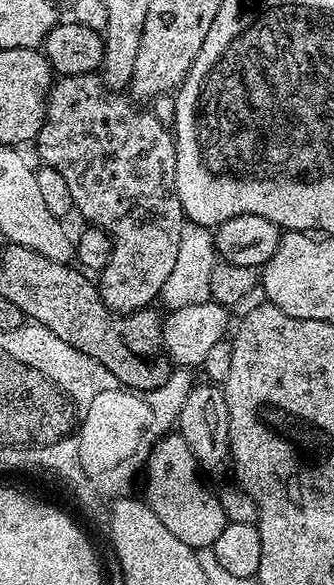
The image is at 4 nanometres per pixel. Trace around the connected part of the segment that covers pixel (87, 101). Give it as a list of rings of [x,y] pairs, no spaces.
[[[99,74],[57,78],[48,93],[44,124],[34,140],[40,154],[39,162],[45,167],[53,167],[66,181],[75,214],[80,214],[85,224],[101,227],[111,238],[112,252],[108,254],[104,270],[99,272],[98,286],[102,301],[117,315],[151,308],[161,298],[166,281],[177,264],[182,227],[186,220],[176,188],[176,141],[173,132],[163,127],[151,110],[136,111],[135,105],[127,94],[109,93]]]

